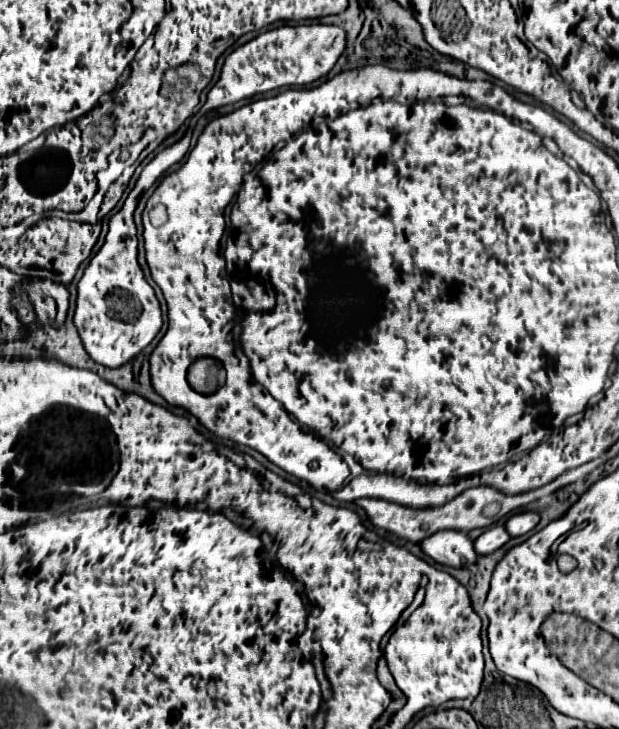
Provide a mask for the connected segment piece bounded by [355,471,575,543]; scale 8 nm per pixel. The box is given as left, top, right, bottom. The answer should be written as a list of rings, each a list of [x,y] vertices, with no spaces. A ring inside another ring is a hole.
[[[567,471],[563,473],[561,477],[557,477],[555,481],[539,487],[539,489],[533,489],[533,491],[527,491],[527,493],[519,493],[519,495],[503,495],[501,491],[493,489],[493,487],[487,487],[487,485],[481,485],[481,487],[471,487],[463,493],[459,493],[455,499],[451,499],[449,503],[441,505],[441,507],[425,507],[425,509],[413,509],[413,507],[403,507],[403,505],[397,505],[397,503],[389,503],[389,501],[383,501],[383,499],[357,499],[355,505],[363,507],[365,513],[369,515],[371,523],[375,527],[381,527],[385,531],[391,531],[403,539],[409,539],[413,543],[421,543],[425,537],[433,535],[435,531],[441,531],[441,529],[459,529],[459,531],[471,531],[471,529],[477,529],[477,527],[489,527],[491,523],[495,523],[497,519],[505,517],[507,513],[515,511],[517,507],[523,507],[535,499],[541,499],[543,495],[549,495],[553,491],[557,491],[559,487],[563,485],[569,485],[573,481],[573,473]],[[499,501],[501,503],[501,511],[495,515],[495,517],[485,517],[483,515],[483,509],[489,505],[489,503],[495,503]]]

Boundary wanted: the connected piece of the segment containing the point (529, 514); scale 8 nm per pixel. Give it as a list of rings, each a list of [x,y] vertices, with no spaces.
[[[521,511],[521,513],[515,513],[507,519],[505,529],[511,537],[519,537],[519,535],[529,533],[537,523],[539,523],[539,513],[537,511]]]

